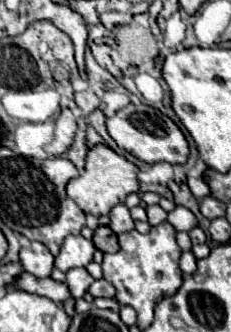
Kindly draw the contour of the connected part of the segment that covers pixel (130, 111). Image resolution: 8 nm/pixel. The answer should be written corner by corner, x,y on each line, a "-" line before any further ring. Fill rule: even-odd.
127,104
121,110
117,110
111,118
107,118
107,132
117,142
119,148
147,164
155,162
183,164
189,156
189,146
179,126
161,110
147,104

